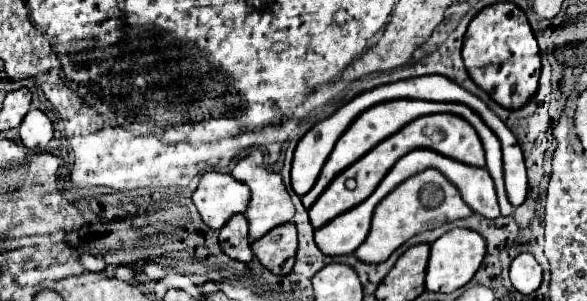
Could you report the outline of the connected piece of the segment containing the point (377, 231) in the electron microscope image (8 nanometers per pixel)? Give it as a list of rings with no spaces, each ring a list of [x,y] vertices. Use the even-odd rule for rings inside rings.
[[[425,169],[403,181],[375,207],[371,231],[355,251],[355,257],[363,263],[383,263],[399,245],[409,241],[413,235],[441,227],[443,223],[451,223],[455,219],[465,219],[469,215],[473,215],[473,211],[465,205],[457,187],[453,187],[437,169]]]

